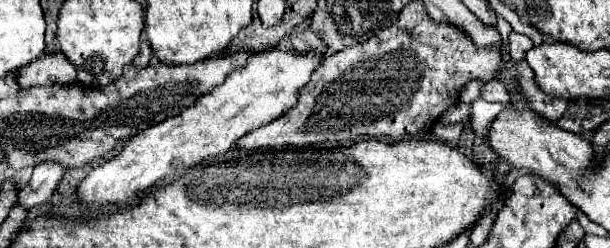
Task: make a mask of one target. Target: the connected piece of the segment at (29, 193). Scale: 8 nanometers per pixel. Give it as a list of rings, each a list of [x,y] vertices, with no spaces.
[[[46,161],[46,165],[36,165],[30,183],[18,193],[18,205],[24,209],[32,209],[46,203],[60,185],[64,173],[66,169],[62,169],[62,165],[54,165],[54,161]]]

